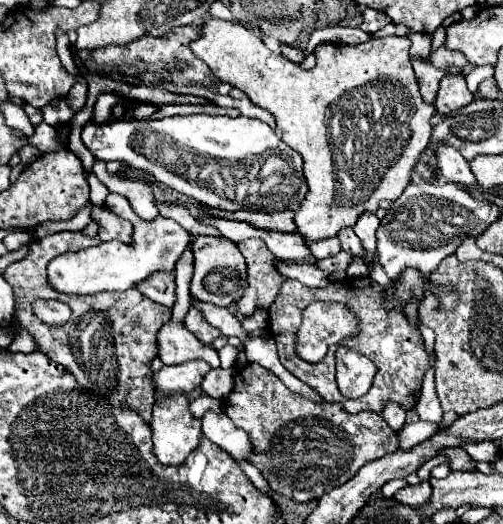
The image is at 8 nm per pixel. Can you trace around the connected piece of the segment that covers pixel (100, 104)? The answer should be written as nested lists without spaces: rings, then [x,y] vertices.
[[[101,93],[95,101],[95,113],[93,113],[95,123],[105,123],[105,117],[111,115],[111,105],[115,105],[115,103],[129,103],[129,99],[115,97],[111,93]]]

